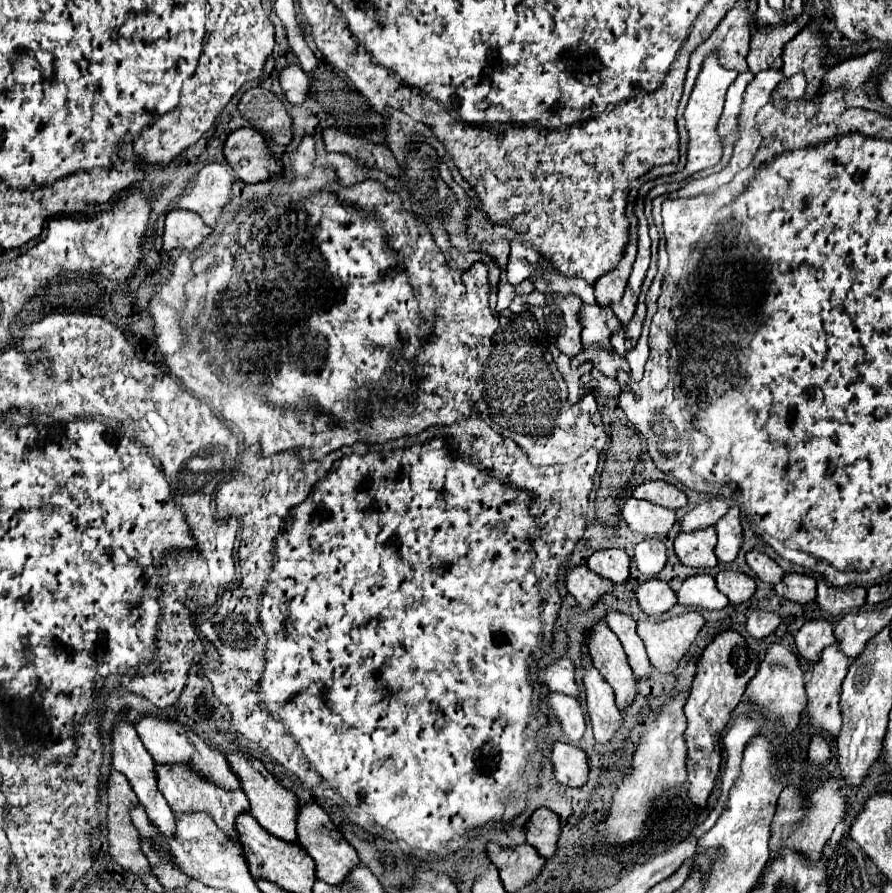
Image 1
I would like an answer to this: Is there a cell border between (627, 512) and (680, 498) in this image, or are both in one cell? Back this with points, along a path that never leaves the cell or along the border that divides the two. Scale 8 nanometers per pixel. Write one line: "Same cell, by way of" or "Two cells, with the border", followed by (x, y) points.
Two cells, with the border (633, 496), (636, 499), (646, 500), (650, 503), (655, 503), (657, 506), (665, 507), (666, 509), (679, 513)

